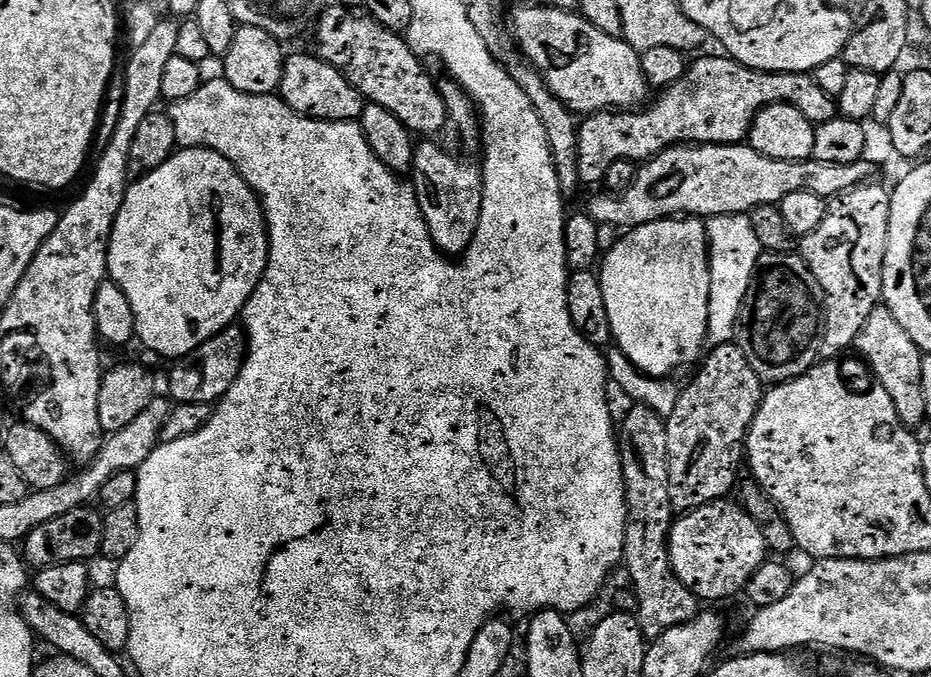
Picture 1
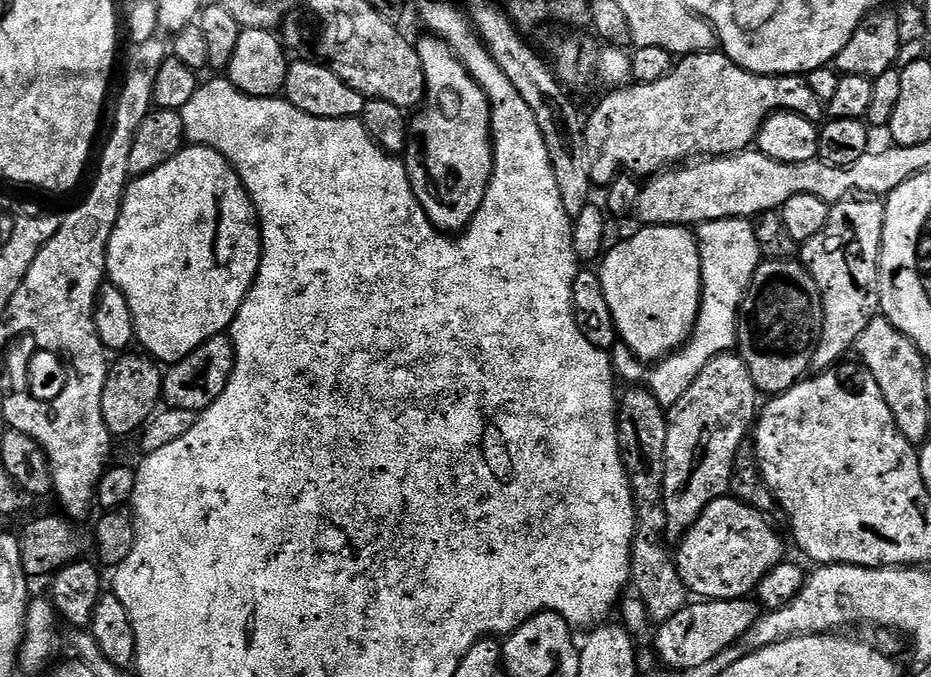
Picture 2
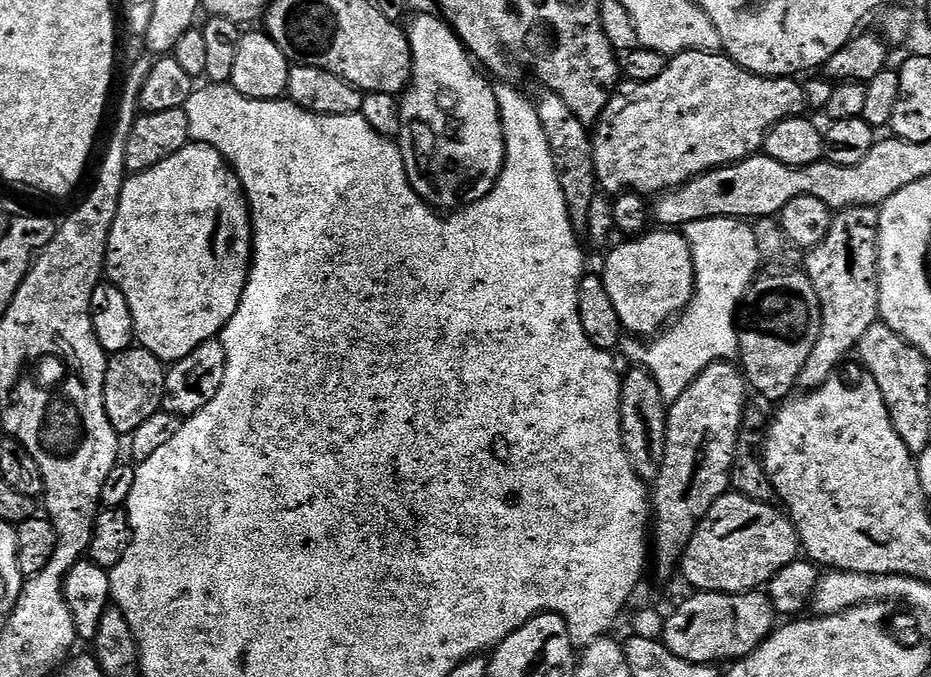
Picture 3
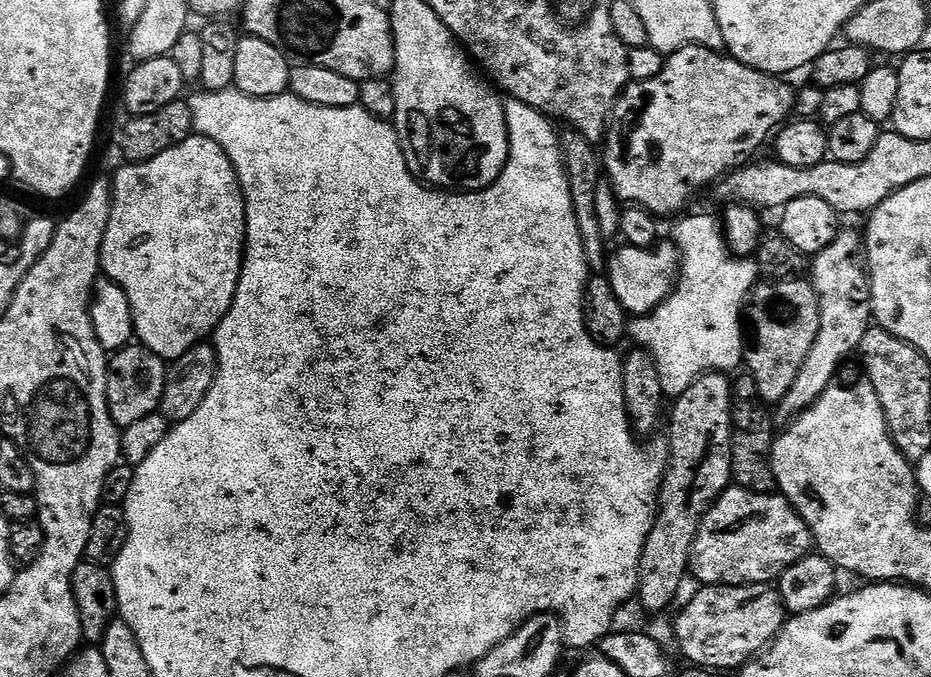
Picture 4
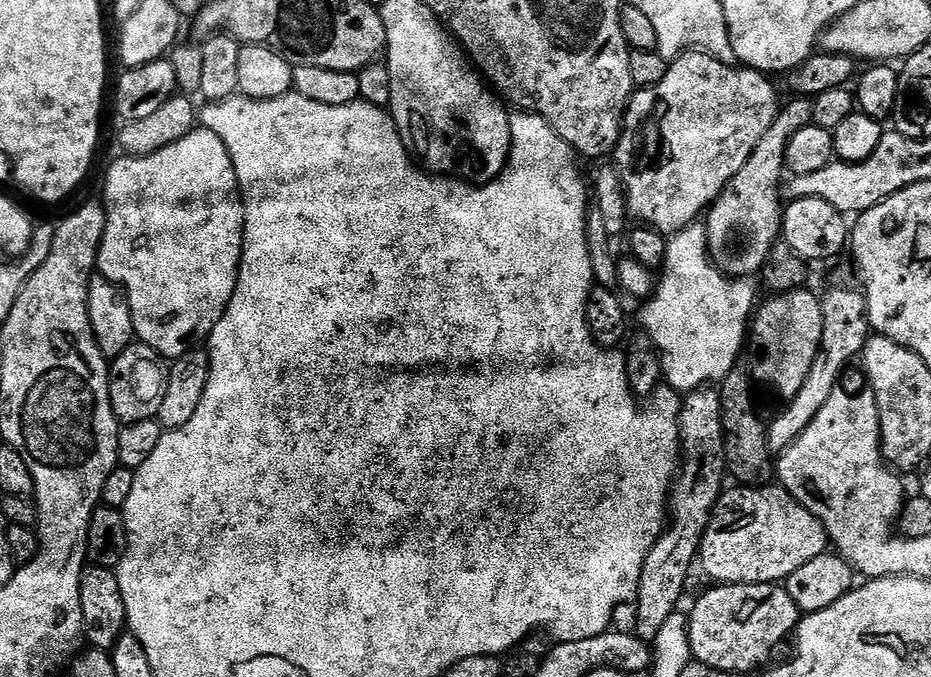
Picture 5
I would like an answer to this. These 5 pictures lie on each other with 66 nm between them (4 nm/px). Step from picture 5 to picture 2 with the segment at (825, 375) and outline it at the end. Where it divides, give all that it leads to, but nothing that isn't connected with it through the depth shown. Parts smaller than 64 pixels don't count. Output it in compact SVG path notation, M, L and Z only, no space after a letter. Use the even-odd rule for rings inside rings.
M849 198L840 201L839 204L833 204L828 209L828 221L826 226L822 226L822 230L818 230L818 234L814 234L814 238L810 238L798 252L799 263L808 269L808 273L814 278L814 282L820 291L822 298L822 306L824 307L824 321L822 322L822 334L818 346L814 350L814 358L812 359L811 371L813 373L824 372L828 368L835 368L845 359L843 358L847 352L851 353L856 346L856 340L862 334L862 330L866 330L866 326L870 326L870 322L880 312L880 239L882 238L882 230L884 229L884 200L880 198Z

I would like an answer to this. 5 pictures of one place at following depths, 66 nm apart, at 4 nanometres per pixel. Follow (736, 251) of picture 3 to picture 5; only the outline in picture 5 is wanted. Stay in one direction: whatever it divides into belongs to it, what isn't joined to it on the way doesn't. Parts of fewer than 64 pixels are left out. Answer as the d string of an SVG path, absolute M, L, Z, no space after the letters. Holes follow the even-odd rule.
M697 222L686 226L680 232L667 237L668 249L664 259L662 275L647 301L648 308L640 312L640 324L643 335L651 340L660 356L662 380L675 392L687 394L697 392L699 388L721 382L727 378L731 368L741 359L740 351L746 348L746 333L750 328L750 317L757 307L756 284L752 278L733 278L724 275L712 262L708 254L708 235L704 224Z

